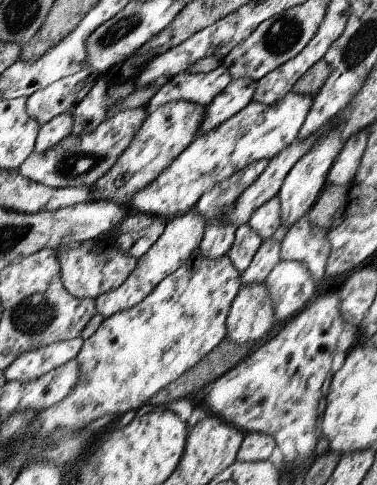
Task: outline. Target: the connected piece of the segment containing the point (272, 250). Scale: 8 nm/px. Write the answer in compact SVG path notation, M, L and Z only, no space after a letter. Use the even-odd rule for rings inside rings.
M272 238L263 240L248 269L241 274L241 285L264 282L276 264L281 262L280 252L281 242Z

